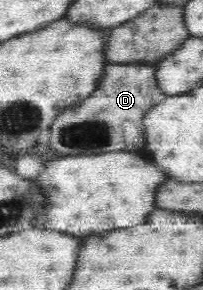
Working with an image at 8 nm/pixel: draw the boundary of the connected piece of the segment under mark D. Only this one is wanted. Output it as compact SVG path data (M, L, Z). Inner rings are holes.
M105 63L103 71L100 72L99 75L99 83L97 83L97 89L95 91L91 91L91 95L87 95L87 99L83 99L83 101L79 101L79 103L75 103L75 105L71 105L71 107L67 107L61 115L57 116L57 119L53 121L53 125L51 125L51 139L49 139L49 147L53 149L53 151L57 151L59 155L101 155L101 153L107 153L107 151L125 151L125 147L129 147L131 152L139 152L133 151L133 147L135 149L141 149L140 145L143 144L144 139L144 131L143 126L141 125L141 117L143 117L143 113L147 111L150 107L153 107L156 103L159 103L157 99L163 99L166 96L157 86L155 85L155 74L152 73L153 67L149 67L149 64L138 63L138 64L109 64Z

